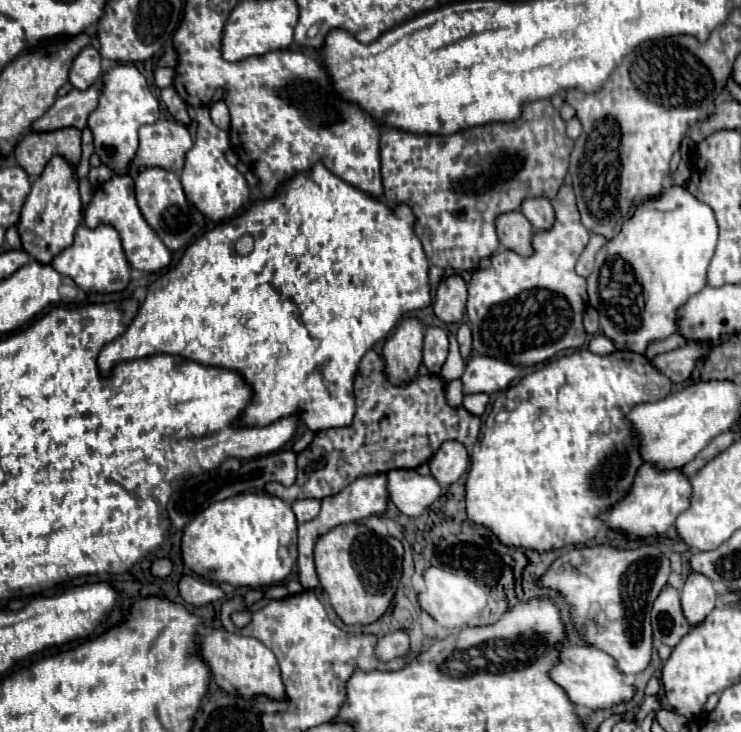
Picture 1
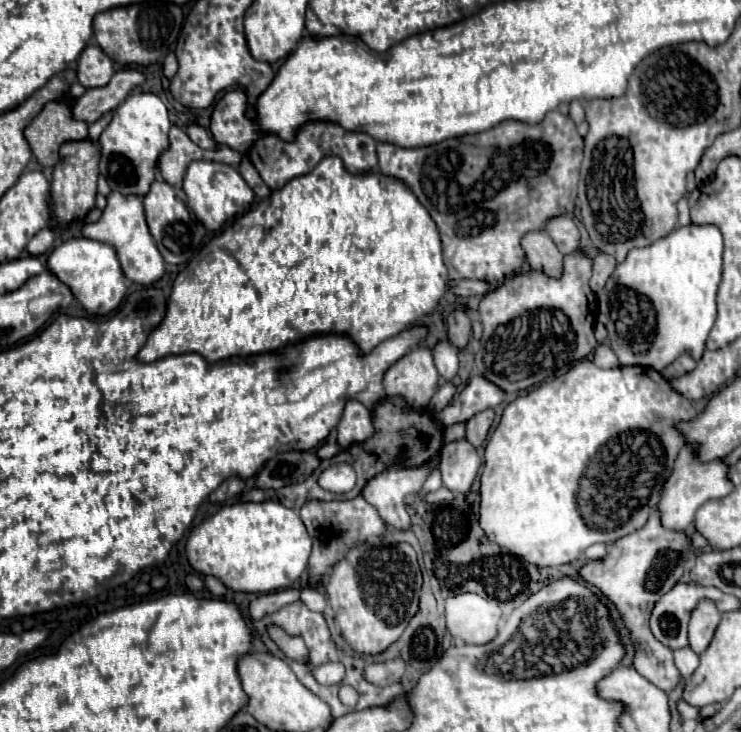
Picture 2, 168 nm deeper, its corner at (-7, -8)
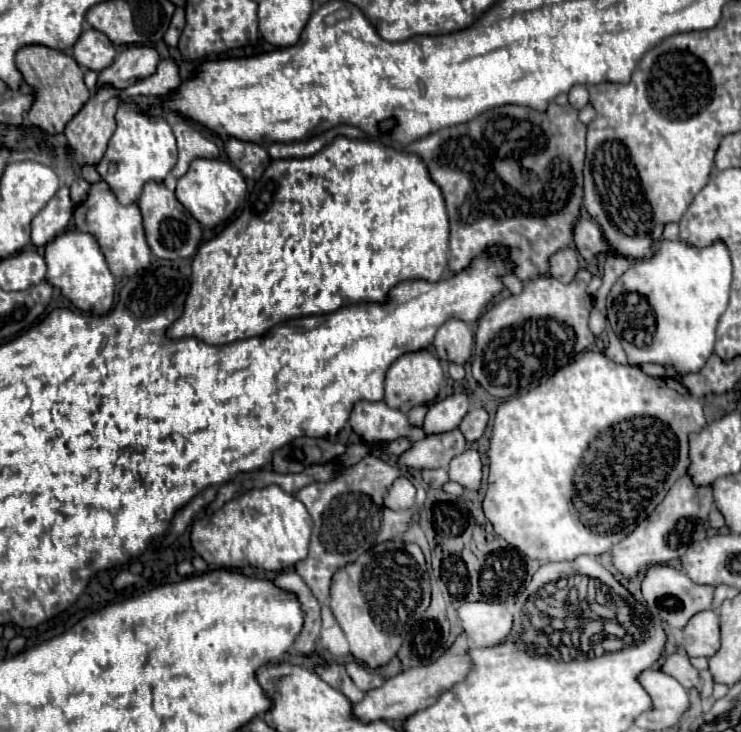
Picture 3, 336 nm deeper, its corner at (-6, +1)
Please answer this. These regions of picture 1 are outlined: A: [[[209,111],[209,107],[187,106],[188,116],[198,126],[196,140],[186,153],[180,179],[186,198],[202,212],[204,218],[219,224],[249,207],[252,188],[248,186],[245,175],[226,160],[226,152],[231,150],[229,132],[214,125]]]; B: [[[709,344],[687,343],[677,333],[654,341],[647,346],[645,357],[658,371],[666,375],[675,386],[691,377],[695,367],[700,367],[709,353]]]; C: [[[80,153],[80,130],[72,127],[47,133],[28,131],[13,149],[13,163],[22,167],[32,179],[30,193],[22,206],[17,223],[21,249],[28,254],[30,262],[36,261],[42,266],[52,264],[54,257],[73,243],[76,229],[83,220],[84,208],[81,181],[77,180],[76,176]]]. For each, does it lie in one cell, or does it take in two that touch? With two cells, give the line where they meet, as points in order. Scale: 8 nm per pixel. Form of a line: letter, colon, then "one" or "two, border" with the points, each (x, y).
A: one
B: two, border (687, 344), (656, 354), (650, 359)
C: two, border (75, 172), (61, 156), (55, 155), (41, 172), (32, 179)

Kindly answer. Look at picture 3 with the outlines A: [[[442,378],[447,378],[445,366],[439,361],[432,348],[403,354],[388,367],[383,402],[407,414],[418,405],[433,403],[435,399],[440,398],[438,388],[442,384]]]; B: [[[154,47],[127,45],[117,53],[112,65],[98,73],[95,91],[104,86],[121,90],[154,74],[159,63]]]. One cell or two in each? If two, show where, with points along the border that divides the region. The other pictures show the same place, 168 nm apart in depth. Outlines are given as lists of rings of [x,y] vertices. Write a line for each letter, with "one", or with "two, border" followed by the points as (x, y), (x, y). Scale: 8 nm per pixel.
A: one
B: one

